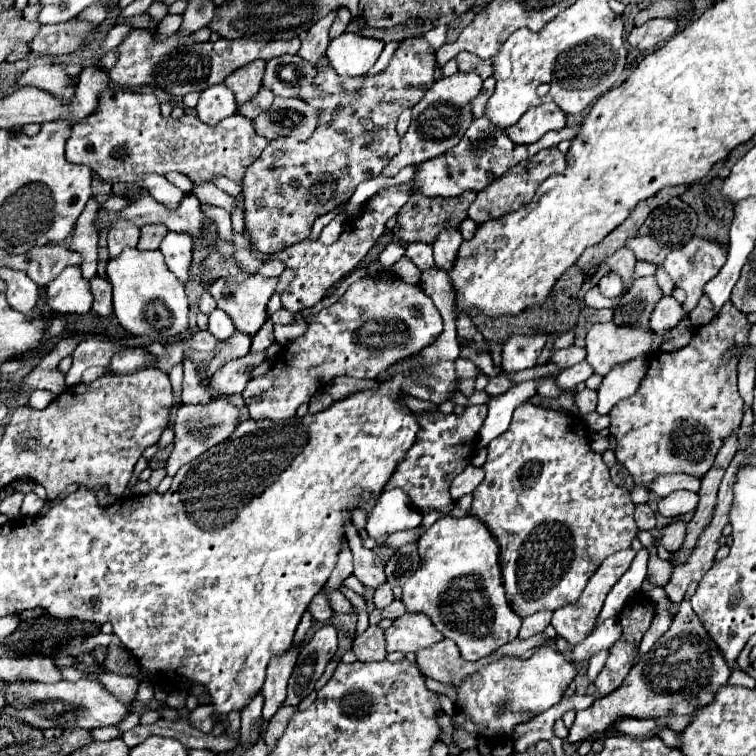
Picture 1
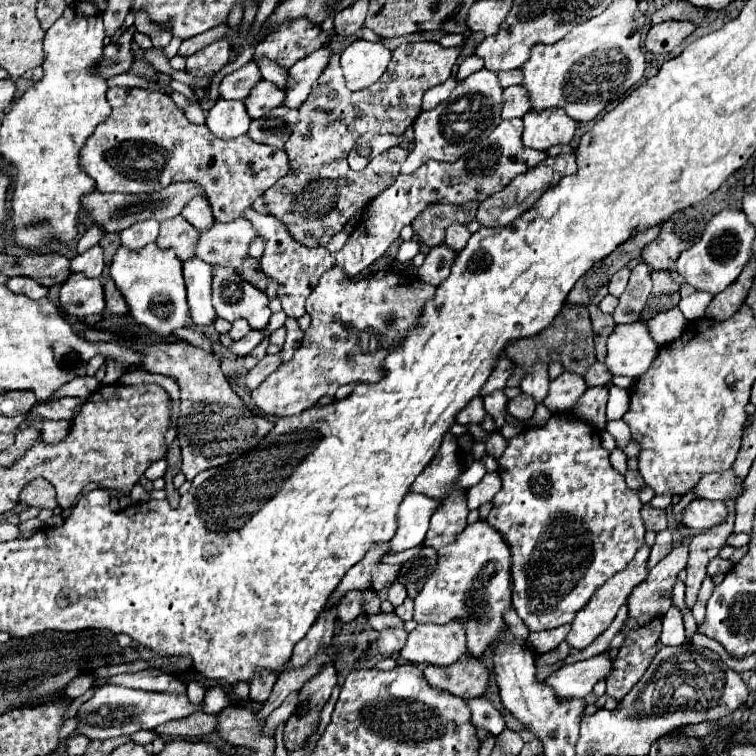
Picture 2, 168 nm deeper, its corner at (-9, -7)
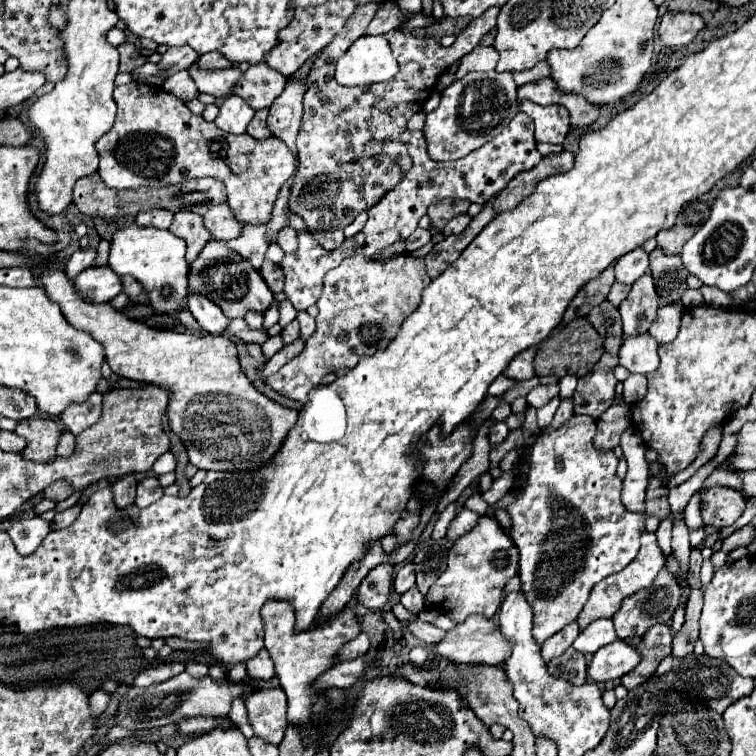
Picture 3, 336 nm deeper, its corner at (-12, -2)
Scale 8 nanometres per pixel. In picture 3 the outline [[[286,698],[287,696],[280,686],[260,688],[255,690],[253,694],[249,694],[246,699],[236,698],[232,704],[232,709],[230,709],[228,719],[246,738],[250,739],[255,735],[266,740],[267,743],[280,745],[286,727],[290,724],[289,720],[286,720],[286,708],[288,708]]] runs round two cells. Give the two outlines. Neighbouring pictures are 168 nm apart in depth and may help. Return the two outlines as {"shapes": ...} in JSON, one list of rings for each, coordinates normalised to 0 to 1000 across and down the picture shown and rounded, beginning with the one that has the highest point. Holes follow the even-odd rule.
{"shapes":[[[[352,907],[337,913],[324,925],[329,959],[335,971],[353,983],[370,985],[382,952],[380,950],[380,921],[370,907]]],[[[320,922],[310,926],[302,951],[306,956],[310,956],[313,964],[316,964],[325,976],[331,978],[337,972],[335,971],[333,960],[329,959],[328,939],[324,934],[324,925],[320,925]]]]}

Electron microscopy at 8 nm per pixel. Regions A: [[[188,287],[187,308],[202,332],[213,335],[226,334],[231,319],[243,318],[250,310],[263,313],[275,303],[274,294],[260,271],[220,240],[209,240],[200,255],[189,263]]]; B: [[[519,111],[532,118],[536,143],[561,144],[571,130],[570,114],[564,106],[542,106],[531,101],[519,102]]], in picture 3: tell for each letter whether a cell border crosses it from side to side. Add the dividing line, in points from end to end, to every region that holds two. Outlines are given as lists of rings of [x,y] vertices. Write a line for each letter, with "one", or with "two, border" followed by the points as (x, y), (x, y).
A: two, border (189, 292), (202, 293), (230, 319)
B: one

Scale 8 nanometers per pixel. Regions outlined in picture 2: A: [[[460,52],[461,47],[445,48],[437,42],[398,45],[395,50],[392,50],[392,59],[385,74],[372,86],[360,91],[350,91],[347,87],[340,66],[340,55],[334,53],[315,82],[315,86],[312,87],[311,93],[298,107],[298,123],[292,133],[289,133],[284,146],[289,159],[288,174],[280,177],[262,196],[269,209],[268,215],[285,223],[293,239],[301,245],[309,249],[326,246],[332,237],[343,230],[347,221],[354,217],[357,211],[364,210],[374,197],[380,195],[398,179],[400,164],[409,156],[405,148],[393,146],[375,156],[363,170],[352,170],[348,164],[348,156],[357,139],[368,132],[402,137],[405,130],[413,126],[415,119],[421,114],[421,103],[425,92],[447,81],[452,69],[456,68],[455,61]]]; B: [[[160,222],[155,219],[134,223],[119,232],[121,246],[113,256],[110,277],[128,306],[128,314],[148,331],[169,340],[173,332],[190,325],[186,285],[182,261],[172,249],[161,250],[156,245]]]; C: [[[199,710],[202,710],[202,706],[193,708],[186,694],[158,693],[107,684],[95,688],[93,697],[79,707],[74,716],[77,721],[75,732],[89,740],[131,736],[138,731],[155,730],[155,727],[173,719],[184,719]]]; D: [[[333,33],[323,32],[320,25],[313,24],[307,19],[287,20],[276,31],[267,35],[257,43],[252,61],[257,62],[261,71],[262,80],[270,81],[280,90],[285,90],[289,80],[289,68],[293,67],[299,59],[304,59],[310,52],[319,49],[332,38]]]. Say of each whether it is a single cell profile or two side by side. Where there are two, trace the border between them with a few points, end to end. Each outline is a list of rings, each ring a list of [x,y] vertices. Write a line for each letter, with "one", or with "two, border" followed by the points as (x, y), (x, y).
A: one
B: two, border (155, 242), (149, 242), (135, 250), (121, 246)
C: one
D: two, border (257, 62), (262, 58), (268, 58), (288, 68)

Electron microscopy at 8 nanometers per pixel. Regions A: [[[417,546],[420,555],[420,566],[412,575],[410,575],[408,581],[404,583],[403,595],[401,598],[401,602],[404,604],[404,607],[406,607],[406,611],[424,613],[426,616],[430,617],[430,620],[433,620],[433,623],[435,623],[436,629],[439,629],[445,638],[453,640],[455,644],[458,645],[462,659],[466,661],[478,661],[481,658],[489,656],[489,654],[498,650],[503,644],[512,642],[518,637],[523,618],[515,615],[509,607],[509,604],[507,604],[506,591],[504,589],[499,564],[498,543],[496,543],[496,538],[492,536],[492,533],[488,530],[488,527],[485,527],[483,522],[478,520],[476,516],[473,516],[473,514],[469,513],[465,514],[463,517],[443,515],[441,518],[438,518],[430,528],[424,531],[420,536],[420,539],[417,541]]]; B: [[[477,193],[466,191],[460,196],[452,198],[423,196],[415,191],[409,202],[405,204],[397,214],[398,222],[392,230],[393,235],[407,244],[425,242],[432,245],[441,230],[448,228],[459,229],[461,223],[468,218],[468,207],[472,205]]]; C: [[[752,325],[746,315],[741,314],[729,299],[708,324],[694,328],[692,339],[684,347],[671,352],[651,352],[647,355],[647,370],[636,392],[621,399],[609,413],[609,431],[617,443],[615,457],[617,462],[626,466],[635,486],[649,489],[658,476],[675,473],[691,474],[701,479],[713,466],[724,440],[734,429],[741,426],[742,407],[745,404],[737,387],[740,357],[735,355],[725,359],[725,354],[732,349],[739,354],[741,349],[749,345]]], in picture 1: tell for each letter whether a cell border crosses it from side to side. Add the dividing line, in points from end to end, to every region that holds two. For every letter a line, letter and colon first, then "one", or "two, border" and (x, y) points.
A: one
B: one
C: one

